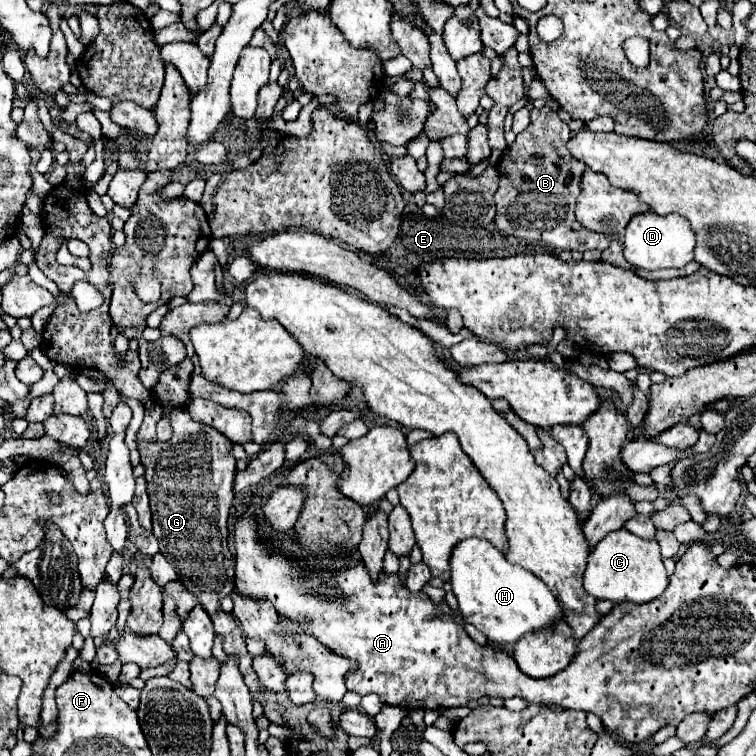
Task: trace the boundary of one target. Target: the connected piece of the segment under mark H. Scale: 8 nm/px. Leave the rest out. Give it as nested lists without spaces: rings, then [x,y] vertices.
[[[466,538],[456,544],[452,558],[452,592],[468,624],[474,624],[492,644],[516,644],[528,632],[552,630],[564,620],[558,600],[532,572],[512,566],[488,540]]]

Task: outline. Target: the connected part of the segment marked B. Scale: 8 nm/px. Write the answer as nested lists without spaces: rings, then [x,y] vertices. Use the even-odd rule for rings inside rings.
[[[548,106],[532,110],[530,126],[516,136],[514,144],[504,150],[500,162],[496,164],[500,184],[498,184],[498,190],[494,196],[494,202],[496,202],[494,226],[500,234],[516,236],[516,238],[522,238],[528,242],[546,242],[560,250],[576,248],[580,252],[586,252],[586,250],[594,250],[594,248],[598,248],[598,250],[608,248],[608,244],[610,244],[608,236],[586,230],[574,216],[576,198],[580,196],[580,176],[584,176],[586,168],[584,168],[584,164],[580,164],[578,160],[574,160],[568,154],[568,150],[566,150],[568,138],[570,138],[568,124],[562,122],[554,110],[550,110]]]

